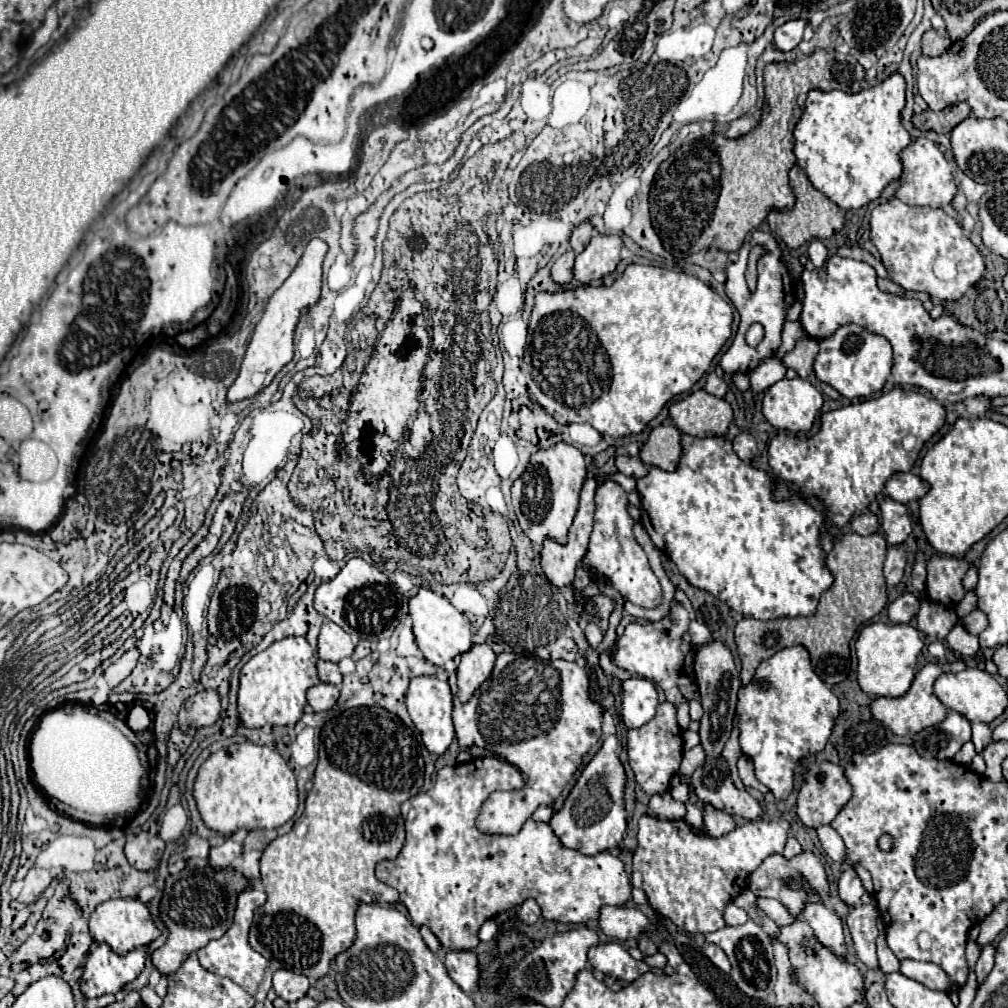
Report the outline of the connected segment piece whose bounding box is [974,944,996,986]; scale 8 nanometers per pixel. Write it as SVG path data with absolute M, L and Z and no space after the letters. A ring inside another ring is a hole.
M988 944L988 946L984 946L982 948L982 954L980 954L980 958L978 958L978 962L976 962L976 966L974 966L974 972L976 972L976 980L978 980L978 986L986 980L986 976L988 976L988 972L992 970L992 966L994 966L994 948Z

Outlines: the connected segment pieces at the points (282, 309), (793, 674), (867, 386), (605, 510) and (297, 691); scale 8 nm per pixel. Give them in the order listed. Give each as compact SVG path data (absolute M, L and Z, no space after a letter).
M312 238L306 244L304 254L302 254L300 262L296 264L296 268L292 270L292 274L272 294L262 320L256 324L256 330L254 330L252 340L248 344L244 362L240 366L240 374L228 390L228 402L238 402L238 400L244 400L244 398L252 398L262 388L266 388L272 382L272 378L292 360L292 356L294 356L294 330L296 330L298 318L302 314L306 314L308 308L320 300L322 262L326 258L326 252L328 252L328 244L320 238Z
M790 646L782 648L768 660L764 660L756 670L756 680L766 678L770 686L766 690L758 688L756 684L740 686L738 690L738 706L734 714L734 726L740 730L740 746L742 754L748 756L754 764L756 778L770 788L770 792L776 798L786 798L794 790L794 770L796 766L806 760L808 756L814 756L824 750L834 720L838 718L838 698L834 692L816 676L810 664L808 650L804 646Z
M846 324L834 336L820 342L820 352L814 362L814 372L818 380L828 382L842 396L848 398L868 398L882 390L892 368L892 348L882 336L866 332L862 326Z
M606 480L598 486L594 530L590 534L588 550L578 566L586 568L592 576L606 578L622 594L624 600L630 600L632 604L642 608L656 608L662 600L662 588L656 574L652 572L648 564L644 550L632 536L634 520L630 518L626 504L628 504L628 494L622 490L618 482Z
M290 636L274 642L264 652L252 656L240 670L238 688L238 718L246 728L270 726L294 726L306 706L306 690L316 686L316 662L310 644L300 636Z

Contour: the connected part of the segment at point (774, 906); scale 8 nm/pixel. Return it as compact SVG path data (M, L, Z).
M758 898L758 904L760 908L778 924L778 926L786 926L786 924L792 924L796 922L796 918L792 918L786 910L786 906L774 898Z

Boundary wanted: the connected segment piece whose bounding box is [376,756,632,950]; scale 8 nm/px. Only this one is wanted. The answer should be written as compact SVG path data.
M490 756L490 758L470 760L470 762L466 762L466 764L444 766L442 770L438 770L436 782L434 782L434 786L432 786L428 792L416 794L414 798L410 798L410 800L406 800L406 802L402 804L402 816L404 816L404 820L406 820L406 842L404 842L400 854L398 854L394 860L382 860L382 862L378 862L378 866L376 866L376 876L378 876L382 882L390 884L392 888L396 888L396 890L400 892L400 900L406 904L408 914L410 914L410 922L412 922L414 926L418 926L418 928L420 928L420 926L428 926L428 928L440 938L442 946L448 948L448 950L474 950L474 948L478 946L478 942L480 942L480 940L478 940L478 928L480 928L486 920L494 918L496 914L520 906L526 898L534 898L534 900L538 902L538 906L540 906L540 910L542 910L542 916L544 916L546 920L556 920L556 922L564 922L564 924L584 924L584 922L588 922L588 920L596 920L596 918L598 918L598 912L600 912L600 908L602 908L604 904L622 906L622 904L626 904L626 902L632 898L632 894L630 894L630 892L632 892L632 884L630 884L628 874L624 872L624 864L622 864L620 858L612 856L610 852L600 852L600 854L596 854L596 856L584 856L584 854L580 854L580 852L574 852L574 850L562 846L560 840L554 836L552 828L550 828L548 824L544 824L544 822L526 822L526 824L522 826L522 830L520 830L518 834L514 834L514 836L486 836L486 834L480 834L480 832L474 828L474 818L478 816L478 808L482 806L482 800L486 800L486 796L490 796L492 790L496 790L496 784L526 784L526 782L524 782L524 778L522 778L522 774L520 774L520 770L518 770L516 766L512 766L512 764L508 764L508 762L500 760L500 758L492 758L492 756Z

